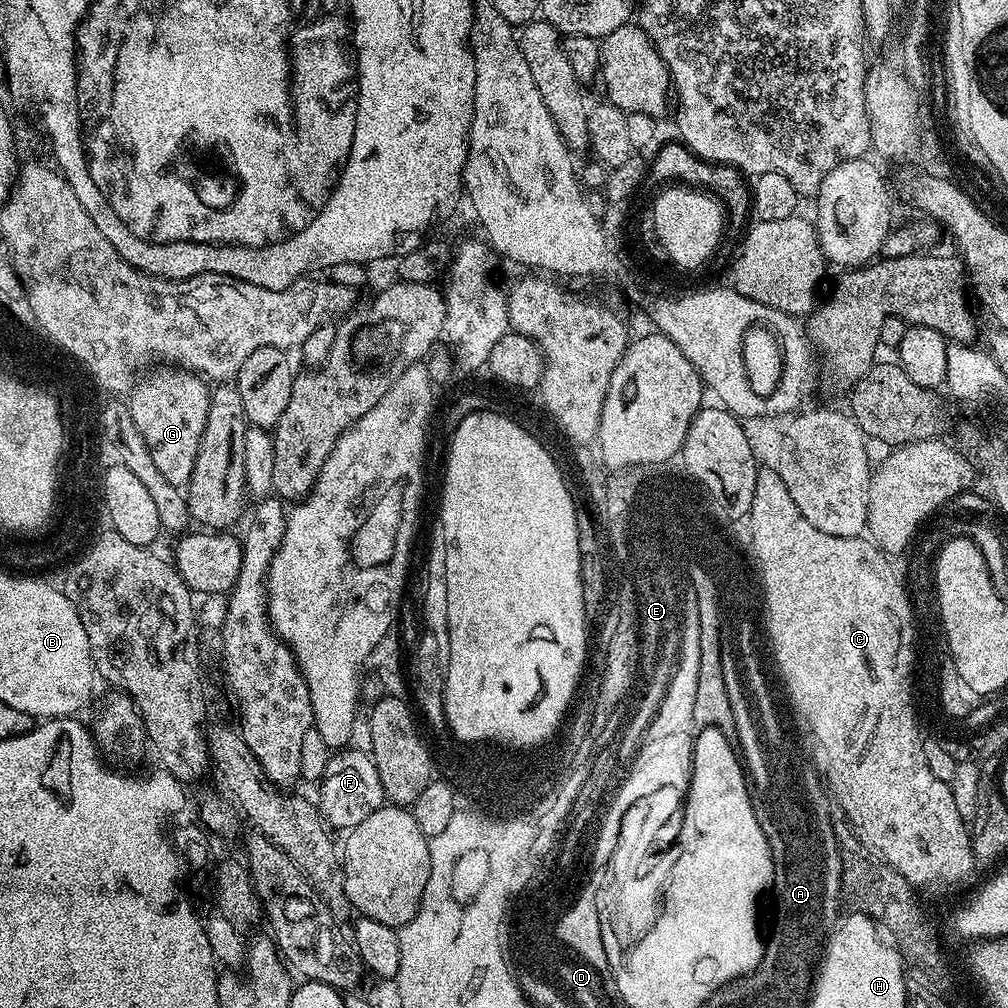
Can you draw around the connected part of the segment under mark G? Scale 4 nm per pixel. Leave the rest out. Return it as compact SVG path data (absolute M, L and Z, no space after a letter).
M160 366L153 372L152 384L137 383L130 393L133 420L163 477L184 486L189 483L198 458L211 391L204 377L179 366Z

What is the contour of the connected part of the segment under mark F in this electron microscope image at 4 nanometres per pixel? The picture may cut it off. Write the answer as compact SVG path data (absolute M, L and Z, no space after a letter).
M343 749L329 757L320 786L322 788L318 810L327 825L333 829L351 830L363 819L368 818L374 810L382 808L386 802L376 763L367 751L354 749Z

